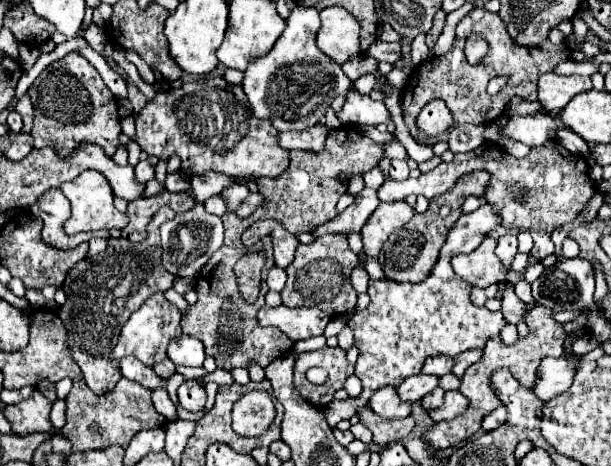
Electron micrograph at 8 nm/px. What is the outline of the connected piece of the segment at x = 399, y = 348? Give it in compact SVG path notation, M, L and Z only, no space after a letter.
M484 203L480 209L476 209L470 215L462 215L454 227L448 233L448 239L440 251L440 259L436 261L436 267L430 271L428 279L424 279L422 283L396 283L396 281L388 281L388 279L370 279L368 281L368 295L370 295L370 303L366 309L358 311L352 321L348 323L348 327L354 331L354 345L358 347L358 361L354 367L354 375L362 381L362 395L358 399L346 399L346 401L332 401L326 409L326 421L330 427L334 427L340 419L350 419L350 413L358 411L360 407L368 405L368 399L372 397L374 391L386 387L386 385L394 385L394 381L404 381L408 375L417 375L421 371L426 357L432 355L448 355L454 357L458 353L464 353L468 349L482 349L486 339L500 333L500 327L506 323L502 317L502 311L488 311L486 307L476 307L470 301L470 283L464 283L464 279L460 279L450 265L450 259L454 255L460 253L470 253L474 251L480 241L484 239L484 235L498 227L500 217L498 213L492 211L492 207L488 203Z

